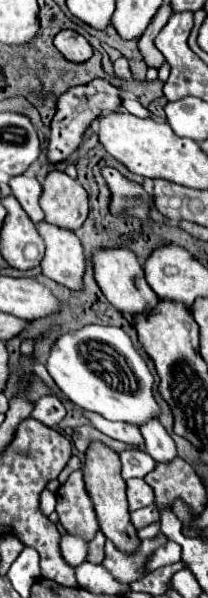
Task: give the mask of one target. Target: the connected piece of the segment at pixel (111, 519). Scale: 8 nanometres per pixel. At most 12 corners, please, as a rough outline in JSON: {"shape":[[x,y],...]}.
{"shape":[[86,451],[86,489],[102,533],[134,553],[142,541],[130,521],[118,453]]}

